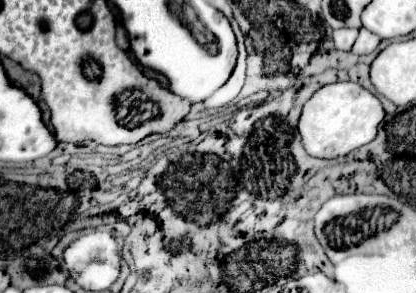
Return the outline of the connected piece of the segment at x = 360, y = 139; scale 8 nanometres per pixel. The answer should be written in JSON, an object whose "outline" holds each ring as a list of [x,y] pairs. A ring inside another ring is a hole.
{"outline":[[[355,82],[327,84],[321,90],[317,90],[307,100],[307,104],[303,108],[303,114],[301,114],[301,120],[299,120],[299,132],[301,132],[301,138],[303,138],[303,148],[307,150],[307,154],[311,154],[315,158],[339,158],[339,156],[347,156],[351,150],[357,150],[357,148],[369,144],[377,136],[377,128],[379,128],[383,118],[385,118],[385,110],[383,110],[379,98],[373,96],[363,86],[359,86]]]}

